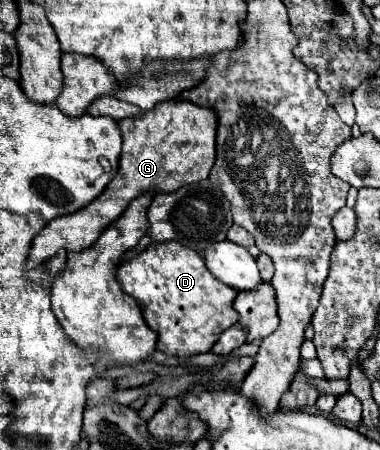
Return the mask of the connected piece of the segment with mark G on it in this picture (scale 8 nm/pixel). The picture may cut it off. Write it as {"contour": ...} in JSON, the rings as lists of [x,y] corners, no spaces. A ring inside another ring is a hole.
{"contour":[[[167,100],[143,116],[121,120],[119,130],[123,136],[123,150],[115,178],[85,208],[57,216],[45,224],[29,248],[25,272],[41,266],[45,260],[57,254],[57,250],[81,252],[89,248],[101,236],[101,232],[125,212],[131,200],[147,194],[149,190],[175,192],[181,186],[207,180],[213,168],[217,120],[209,108],[189,104],[187,100]]]}

